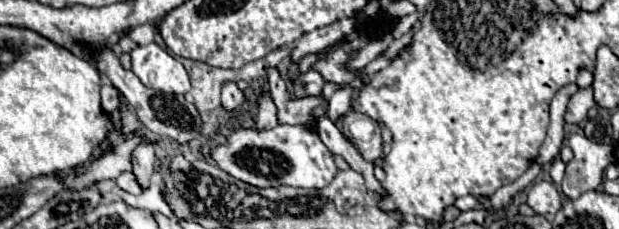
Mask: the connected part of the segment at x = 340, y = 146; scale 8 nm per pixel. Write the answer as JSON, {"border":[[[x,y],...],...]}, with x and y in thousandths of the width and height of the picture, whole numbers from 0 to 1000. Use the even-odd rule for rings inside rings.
{"border":[[[517,502],[511,511],[511,581],[517,590],[517,607],[523,616],[523,633],[530,633],[530,651],[540,668],[540,677],[553,677],[559,694],[559,712],[588,764],[588,790],[591,790],[591,817],[607,843],[607,852],[620,852],[617,825],[614,825],[614,799],[607,790],[604,773],[604,721],[588,703],[582,686],[582,668],[575,659],[575,642],[553,590],[553,572],[533,528],[530,502]]]}

